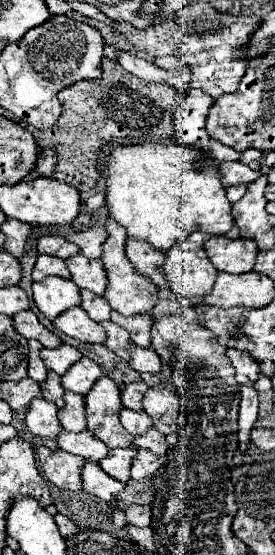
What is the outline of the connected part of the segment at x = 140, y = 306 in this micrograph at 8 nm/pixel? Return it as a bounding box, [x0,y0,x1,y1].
[101,218,157,316]

